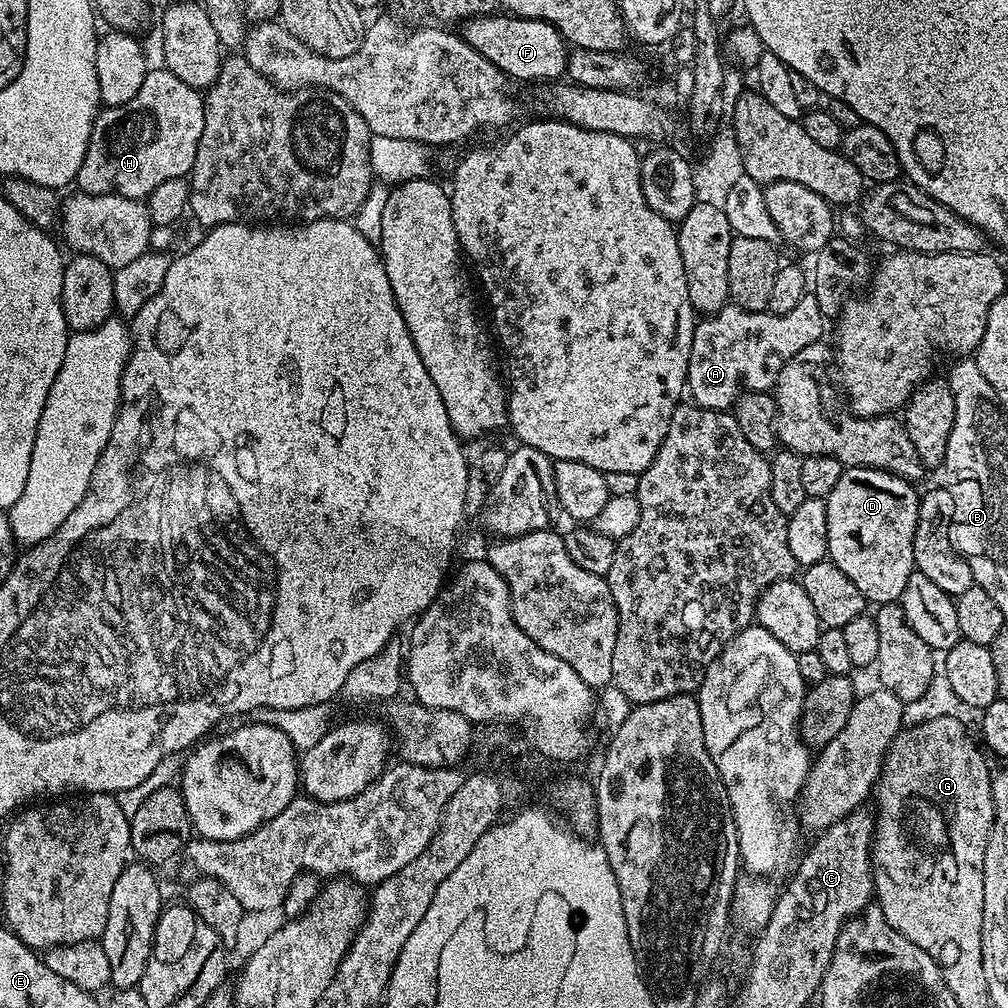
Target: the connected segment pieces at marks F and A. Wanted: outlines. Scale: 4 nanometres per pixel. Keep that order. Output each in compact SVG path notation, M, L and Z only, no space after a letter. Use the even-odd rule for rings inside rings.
M507 14L473 16L472 19L463 21L462 35L469 46L482 54L482 58L498 66L513 81L556 82L565 75L569 45L559 30L545 20L527 20Z
M806 294L802 302L790 310L790 314L761 315L760 329L756 332L760 340L736 340L736 316L738 312L735 307L725 306L718 312L705 315L694 330L686 392L691 403L699 408L728 410L745 392L771 393L782 366L786 366L798 350L821 343L823 336L820 335L826 324L815 294Z

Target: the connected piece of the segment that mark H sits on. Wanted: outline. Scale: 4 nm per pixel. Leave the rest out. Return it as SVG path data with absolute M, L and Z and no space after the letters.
M163 66L153 67L147 74L146 78L142 82L141 88L138 90L138 94L134 94L134 98L130 98L130 102L126 102L122 106L114 106L113 108L105 107L103 111L99 113L92 127L92 133L90 134L90 142L88 143L88 149L86 150L86 158L82 158L82 166L78 170L74 184L79 191L89 192L91 196L125 196L131 200L143 201L152 191L158 186L162 186L162 182L167 180L179 180L187 177L192 171L194 166L194 158L196 157L196 151L198 150L198 142L202 138L202 126L204 125L204 96L201 95L197 89L186 86L186 82L182 82L182 78L178 78L169 72L167 68Z

